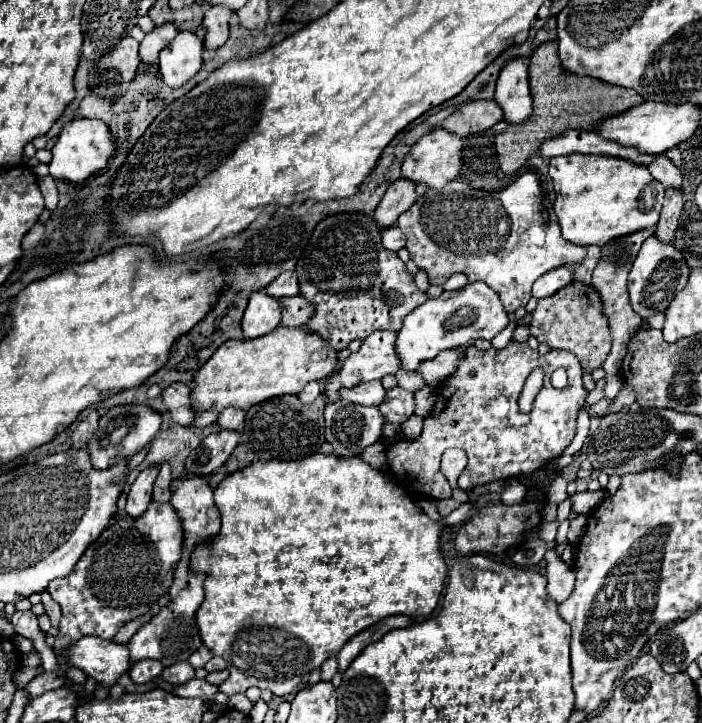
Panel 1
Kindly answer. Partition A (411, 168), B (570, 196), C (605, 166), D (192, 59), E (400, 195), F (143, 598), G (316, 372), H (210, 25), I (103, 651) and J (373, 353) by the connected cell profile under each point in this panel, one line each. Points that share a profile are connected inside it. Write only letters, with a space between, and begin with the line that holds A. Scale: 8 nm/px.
A
B C
D
E
F
G
H
I
J

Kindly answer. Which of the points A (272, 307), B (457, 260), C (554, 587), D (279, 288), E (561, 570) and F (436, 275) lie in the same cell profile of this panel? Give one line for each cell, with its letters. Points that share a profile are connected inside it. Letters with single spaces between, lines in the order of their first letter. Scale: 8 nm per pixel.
A
B F
C E
D

